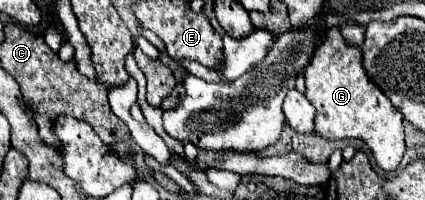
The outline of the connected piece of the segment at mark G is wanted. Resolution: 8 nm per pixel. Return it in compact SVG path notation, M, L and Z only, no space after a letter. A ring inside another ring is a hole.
M324 27L318 35L316 51L304 67L306 97L316 109L314 131L328 139L358 137L368 143L376 163L384 171L394 171L404 155L404 117L390 99L374 85L362 65L362 49L344 41L340 29Z

